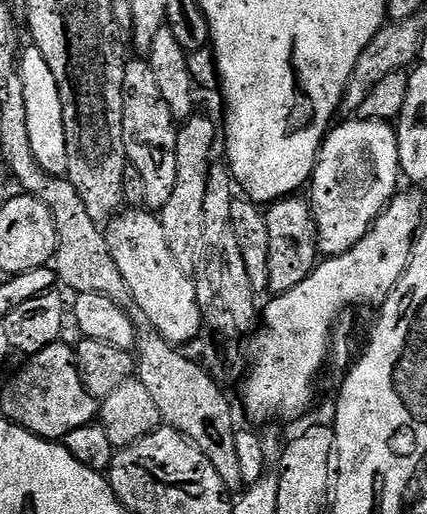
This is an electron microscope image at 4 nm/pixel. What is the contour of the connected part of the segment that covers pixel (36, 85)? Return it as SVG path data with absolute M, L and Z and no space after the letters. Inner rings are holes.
M26 45L19 54L19 69L23 80L23 100L27 104L27 132L31 135L31 152L35 160L39 160L39 168L45 174L67 175L67 132L63 128L63 100L59 100L59 84L55 84L55 75L47 60L43 60L43 52L35 45Z

